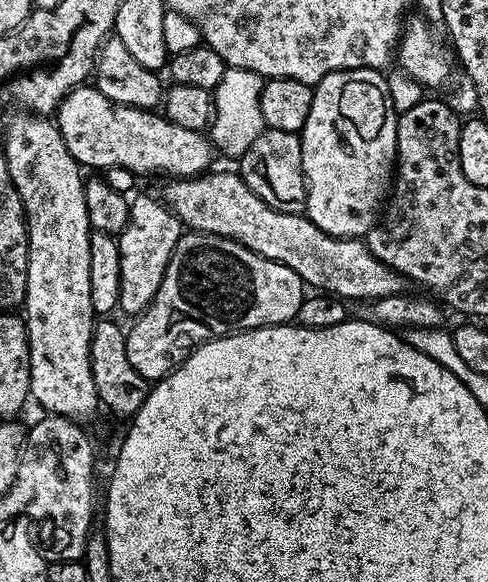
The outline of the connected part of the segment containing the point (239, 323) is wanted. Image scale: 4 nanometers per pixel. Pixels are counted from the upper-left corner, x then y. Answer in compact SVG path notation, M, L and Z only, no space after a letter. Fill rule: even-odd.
M183 231L182 237L176 242L176 250L172 250L172 258L168 258L168 266L164 270L160 288L156 290L156 298L152 298L152 302L146 308L146 311L131 323L134 325L128 328L126 332L128 362L132 362L132 370L136 370L136 374L140 374L148 381L157 382L162 377L170 375L194 351L197 345L204 344L207 340L214 340L218 336L229 336L231 332L240 332L247 328L264 328L268 324L291 323L297 317L303 299L304 285L302 279L288 266L284 266L275 260L264 258L260 254L248 250L243 244L236 243L235 240L229 240L223 236L213 236L207 232Z

